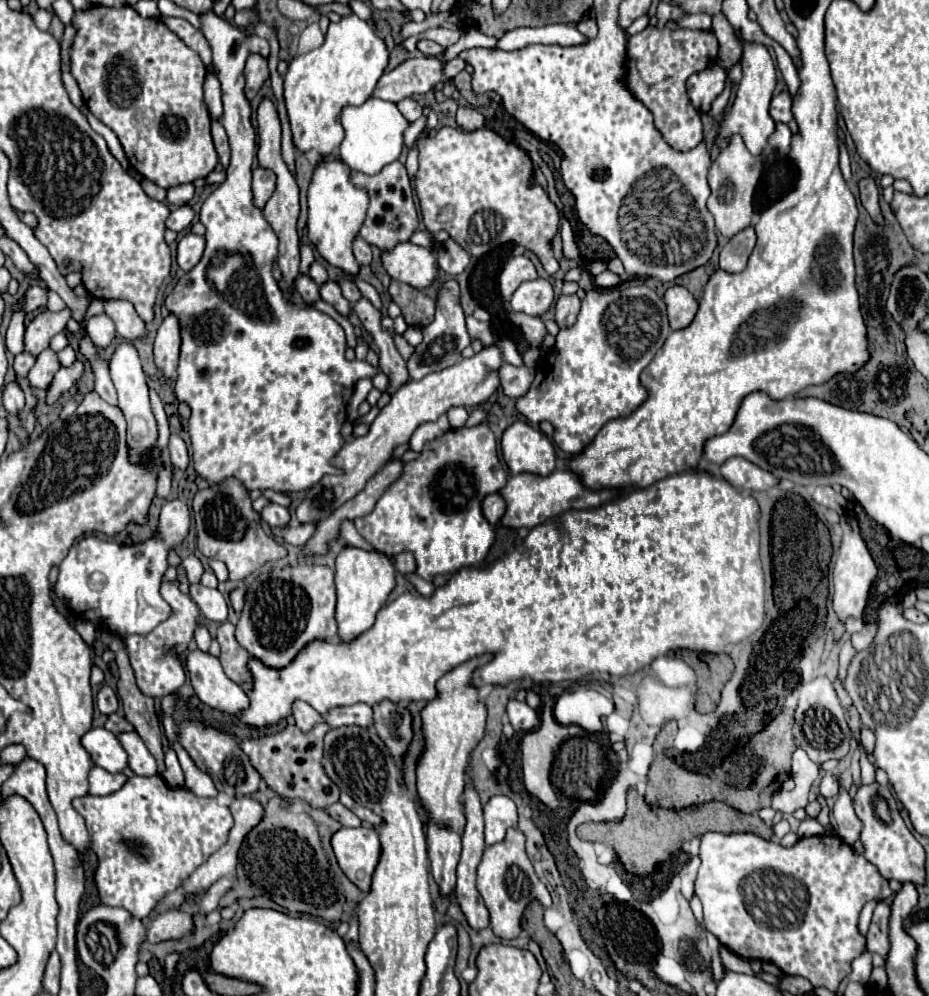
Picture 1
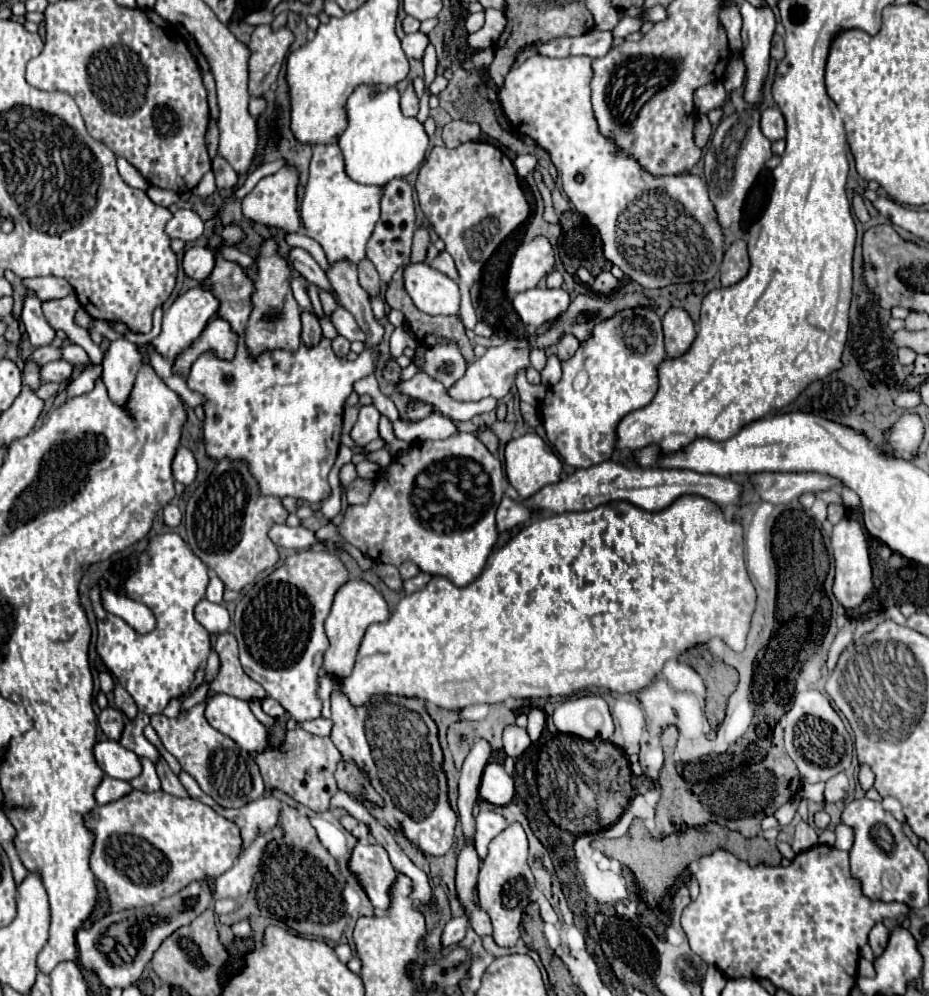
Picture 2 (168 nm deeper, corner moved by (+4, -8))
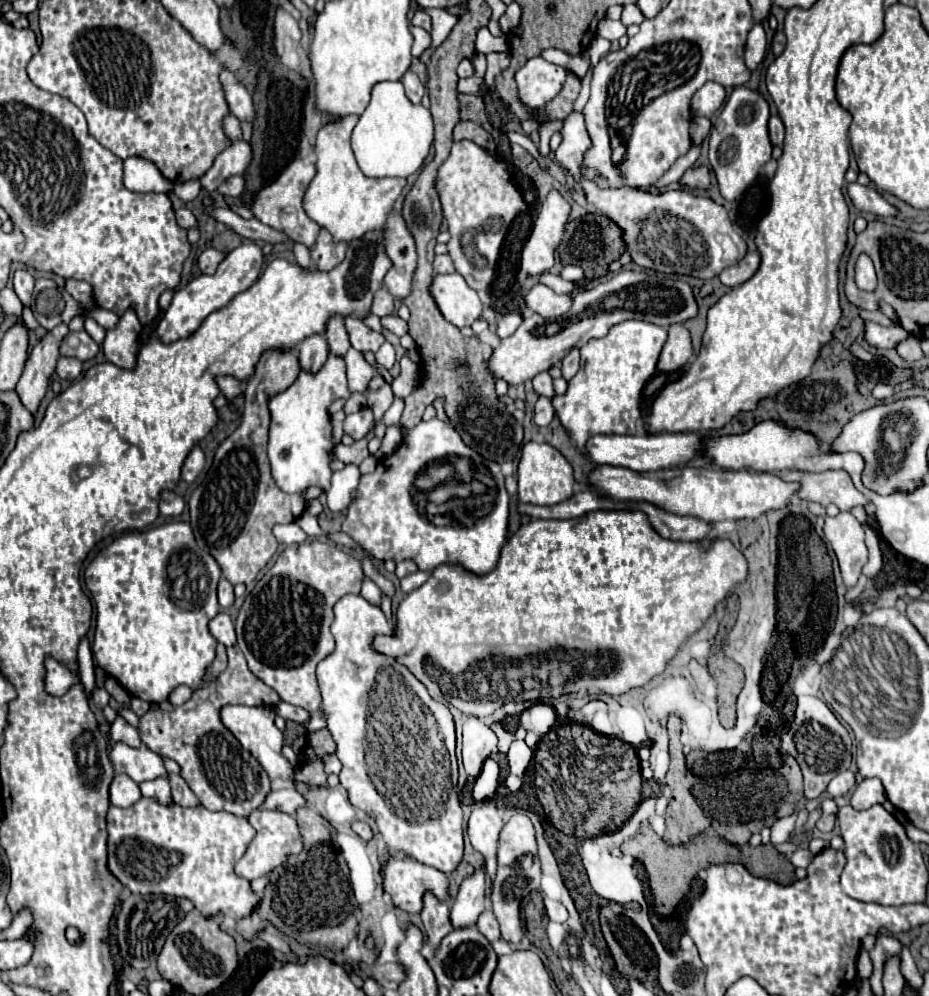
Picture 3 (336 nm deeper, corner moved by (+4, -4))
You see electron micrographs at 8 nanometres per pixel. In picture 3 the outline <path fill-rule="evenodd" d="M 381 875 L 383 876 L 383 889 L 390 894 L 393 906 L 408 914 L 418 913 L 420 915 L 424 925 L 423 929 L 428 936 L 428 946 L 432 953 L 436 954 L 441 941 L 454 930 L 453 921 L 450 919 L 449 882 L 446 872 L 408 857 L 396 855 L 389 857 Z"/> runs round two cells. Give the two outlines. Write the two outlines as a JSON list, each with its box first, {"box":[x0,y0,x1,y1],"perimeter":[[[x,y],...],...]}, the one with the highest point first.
[{"box":[381,855,450,914],"perimeter":[[[396,855],[389,857],[381,875],[383,876],[383,889],[390,894],[393,906],[408,914],[422,912],[424,897],[427,896],[427,893],[432,893],[432,896],[436,897],[437,900],[450,901],[448,875],[446,875],[446,872],[436,869],[436,867],[424,865],[424,863],[419,863],[419,861],[402,855]]]},{"box":[419,893,454,954],"perimeter":[[[427,893],[427,896],[424,897],[423,909],[419,915],[422,918],[425,934],[428,936],[428,946],[434,954],[440,948],[444,937],[454,930],[450,911],[450,901],[437,900],[432,893]]]}]

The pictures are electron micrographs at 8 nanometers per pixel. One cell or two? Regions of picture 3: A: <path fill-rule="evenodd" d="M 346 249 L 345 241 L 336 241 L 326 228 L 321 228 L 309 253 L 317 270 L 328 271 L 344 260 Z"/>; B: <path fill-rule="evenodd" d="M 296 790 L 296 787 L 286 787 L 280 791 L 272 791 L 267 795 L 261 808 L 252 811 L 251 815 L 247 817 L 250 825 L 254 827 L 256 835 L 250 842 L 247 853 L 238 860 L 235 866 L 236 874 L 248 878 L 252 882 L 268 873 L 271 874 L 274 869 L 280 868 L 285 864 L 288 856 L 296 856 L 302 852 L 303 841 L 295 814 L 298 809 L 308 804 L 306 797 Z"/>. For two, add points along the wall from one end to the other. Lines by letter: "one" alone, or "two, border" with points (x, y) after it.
A: one
B: two, border (261, 808), (282, 810), (294, 816)

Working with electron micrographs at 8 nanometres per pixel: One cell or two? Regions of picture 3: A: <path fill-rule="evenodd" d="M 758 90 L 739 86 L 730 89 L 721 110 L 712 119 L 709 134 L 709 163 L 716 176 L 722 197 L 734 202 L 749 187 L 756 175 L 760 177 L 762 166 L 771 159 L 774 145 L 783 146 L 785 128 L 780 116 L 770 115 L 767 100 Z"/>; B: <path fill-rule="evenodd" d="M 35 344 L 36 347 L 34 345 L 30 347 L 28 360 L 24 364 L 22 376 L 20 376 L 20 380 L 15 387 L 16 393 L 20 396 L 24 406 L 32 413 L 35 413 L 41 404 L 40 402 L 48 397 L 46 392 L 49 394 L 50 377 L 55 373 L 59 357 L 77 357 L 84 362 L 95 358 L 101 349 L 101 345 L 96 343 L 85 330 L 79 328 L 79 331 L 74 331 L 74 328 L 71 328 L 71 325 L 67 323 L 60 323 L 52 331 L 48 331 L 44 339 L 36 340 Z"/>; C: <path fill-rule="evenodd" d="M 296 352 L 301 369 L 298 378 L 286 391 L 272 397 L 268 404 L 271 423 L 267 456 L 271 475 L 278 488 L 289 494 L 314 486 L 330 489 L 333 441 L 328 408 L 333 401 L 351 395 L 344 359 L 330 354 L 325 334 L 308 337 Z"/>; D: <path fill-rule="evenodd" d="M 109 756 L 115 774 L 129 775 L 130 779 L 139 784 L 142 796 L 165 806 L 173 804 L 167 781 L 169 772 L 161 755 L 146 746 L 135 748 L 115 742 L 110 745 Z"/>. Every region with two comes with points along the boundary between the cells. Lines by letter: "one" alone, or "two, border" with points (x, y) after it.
A: two, border (770, 115), (767, 127), (769, 141), (772, 146)
B: two, border (70, 327), (59, 346), (60, 356)
C: two, border (329, 353), (324, 364), (317, 372), (312, 373), (307, 370), (301, 370)
D: two, border (166, 778), (159, 777), (138, 783)

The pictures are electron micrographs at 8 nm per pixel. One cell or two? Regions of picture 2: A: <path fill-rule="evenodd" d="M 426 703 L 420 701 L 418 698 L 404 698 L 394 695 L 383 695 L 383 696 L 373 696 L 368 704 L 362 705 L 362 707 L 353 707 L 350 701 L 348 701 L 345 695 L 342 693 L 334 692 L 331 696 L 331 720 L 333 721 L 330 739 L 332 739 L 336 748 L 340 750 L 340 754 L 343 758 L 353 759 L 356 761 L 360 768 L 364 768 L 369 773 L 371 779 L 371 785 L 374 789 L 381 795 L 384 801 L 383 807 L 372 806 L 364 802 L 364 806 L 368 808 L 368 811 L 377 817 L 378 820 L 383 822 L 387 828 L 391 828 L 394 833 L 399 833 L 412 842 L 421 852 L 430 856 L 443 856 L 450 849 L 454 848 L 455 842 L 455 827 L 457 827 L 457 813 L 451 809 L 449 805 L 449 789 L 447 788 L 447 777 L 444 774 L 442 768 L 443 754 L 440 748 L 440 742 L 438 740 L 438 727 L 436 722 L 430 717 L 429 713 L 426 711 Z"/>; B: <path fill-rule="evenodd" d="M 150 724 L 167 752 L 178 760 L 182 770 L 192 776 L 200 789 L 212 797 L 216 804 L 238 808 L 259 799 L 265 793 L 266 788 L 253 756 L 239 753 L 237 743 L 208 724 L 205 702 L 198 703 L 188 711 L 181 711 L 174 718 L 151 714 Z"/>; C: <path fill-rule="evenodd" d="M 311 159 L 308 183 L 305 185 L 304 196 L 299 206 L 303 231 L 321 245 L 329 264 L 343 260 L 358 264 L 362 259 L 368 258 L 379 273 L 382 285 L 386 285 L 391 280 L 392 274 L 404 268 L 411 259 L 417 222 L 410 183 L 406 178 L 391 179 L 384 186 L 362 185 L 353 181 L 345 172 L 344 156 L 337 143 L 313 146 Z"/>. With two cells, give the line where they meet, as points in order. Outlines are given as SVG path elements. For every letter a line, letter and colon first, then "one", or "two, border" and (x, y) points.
A: one
B: one
C: two, border (382, 186), (379, 216), (365, 245), (366, 257)

